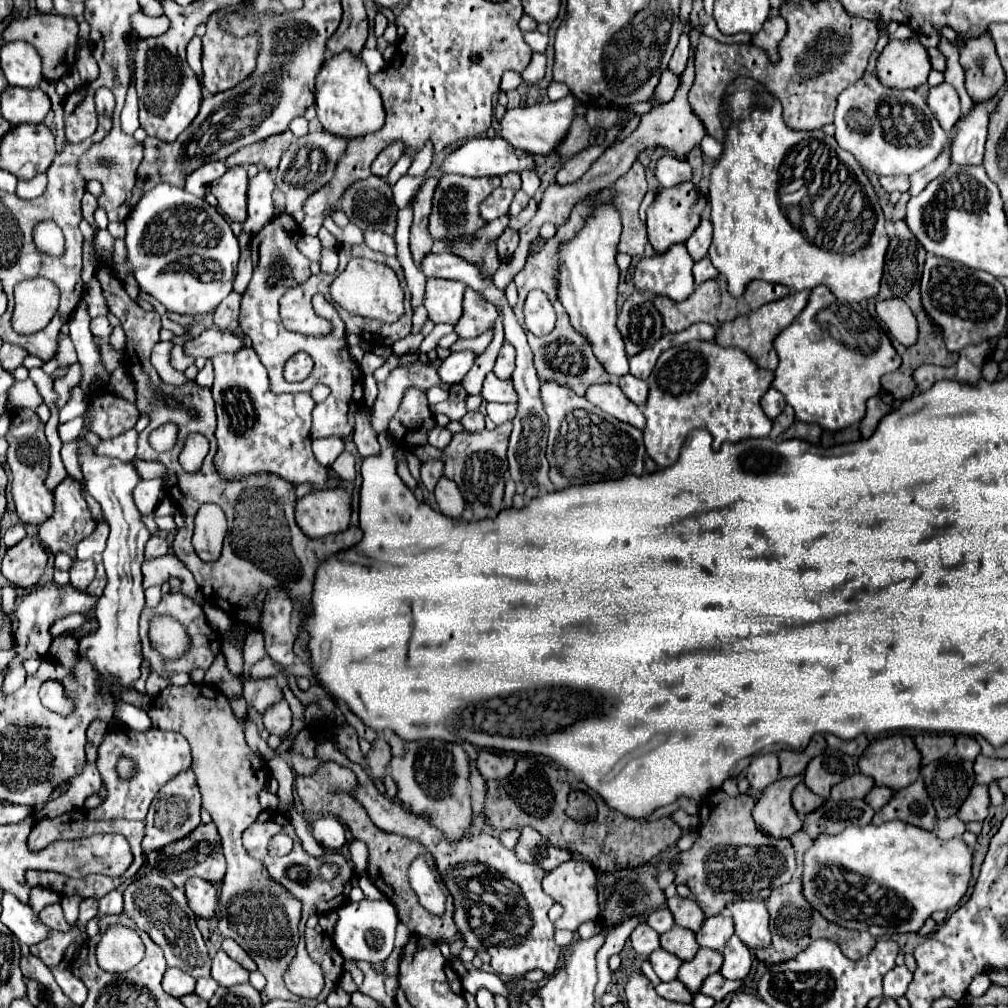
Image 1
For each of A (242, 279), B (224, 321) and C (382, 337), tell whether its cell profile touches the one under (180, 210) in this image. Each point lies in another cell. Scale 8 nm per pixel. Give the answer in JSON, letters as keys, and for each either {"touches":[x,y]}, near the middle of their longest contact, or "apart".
{"A":{"touches":[237,263]},"B":{"touches":[220,302]},"C":"apart"}

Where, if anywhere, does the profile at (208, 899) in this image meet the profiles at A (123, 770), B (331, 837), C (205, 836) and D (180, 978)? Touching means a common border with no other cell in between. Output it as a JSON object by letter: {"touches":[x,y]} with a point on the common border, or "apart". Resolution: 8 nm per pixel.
{"A":"apart","B":"apart","C":{"touches":[198,877]},"D":"apart"}

